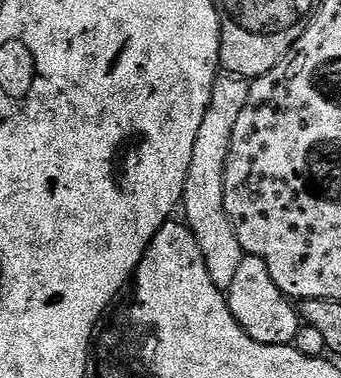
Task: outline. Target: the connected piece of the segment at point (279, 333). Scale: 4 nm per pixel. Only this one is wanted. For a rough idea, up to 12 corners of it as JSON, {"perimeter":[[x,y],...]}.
{"perimeter":[[245,256],[227,298],[247,337],[296,344],[294,300],[259,257]]}

